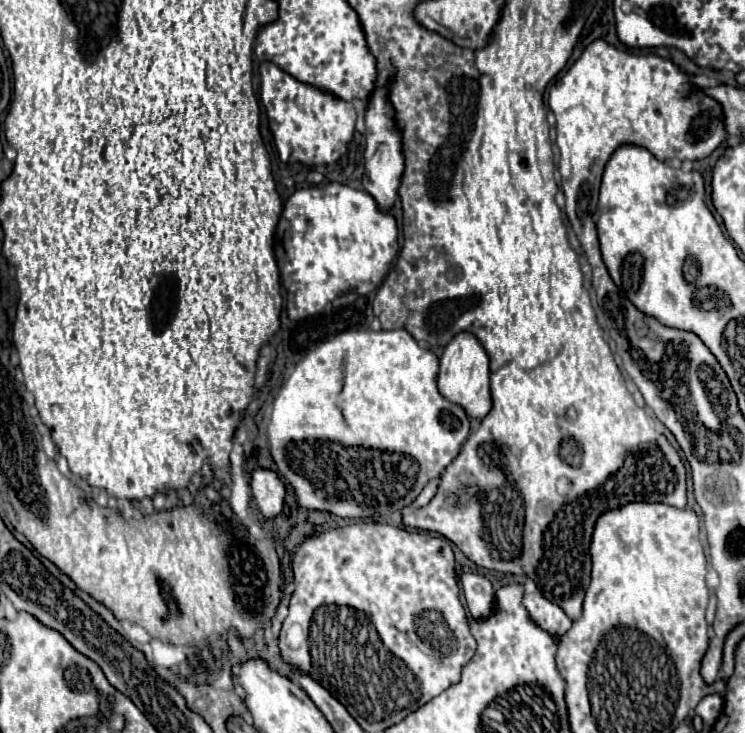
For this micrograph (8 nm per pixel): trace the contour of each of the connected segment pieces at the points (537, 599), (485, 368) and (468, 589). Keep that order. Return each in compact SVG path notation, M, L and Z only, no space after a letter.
M541 590L533 592L533 594L527 594L525 600L523 600L525 608L529 610L531 618L543 628L547 630L551 636L563 636L569 628L571 628L571 620L567 618L567 614L553 602L549 602Z
M457 334L443 350L439 370L439 392L453 404L459 404L471 418L483 420L489 414L493 406L489 392L489 356L473 334Z
M463 574L461 576L467 608L473 618L489 618L495 608L495 590L485 576Z

